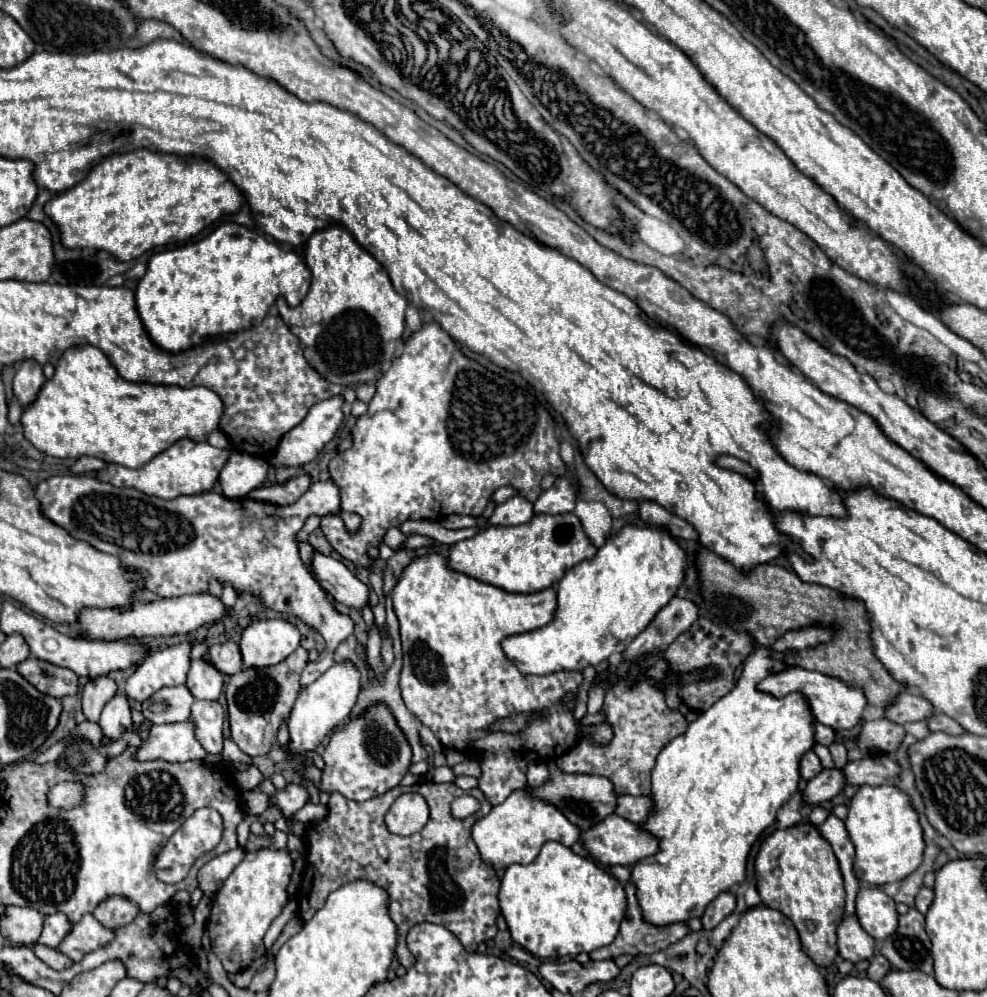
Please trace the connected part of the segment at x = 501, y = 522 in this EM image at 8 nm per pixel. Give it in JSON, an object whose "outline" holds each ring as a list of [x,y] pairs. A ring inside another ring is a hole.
{"outline":[[[513,496],[507,502],[499,504],[489,518],[489,524],[493,526],[519,526],[529,522],[535,516],[533,504],[523,496]]]}

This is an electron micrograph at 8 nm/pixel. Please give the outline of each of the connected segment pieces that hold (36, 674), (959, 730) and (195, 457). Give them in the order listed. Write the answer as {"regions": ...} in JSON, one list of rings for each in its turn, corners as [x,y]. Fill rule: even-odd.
{"regions":[[[[29,656],[25,662],[19,662],[17,672],[39,692],[49,694],[53,698],[75,696],[79,690],[79,678],[77,674],[73,674],[73,670],[55,666],[33,656]]],[[[935,714],[933,718],[927,720],[927,724],[929,724],[929,728],[931,728],[933,732],[947,732],[947,734],[953,734],[953,736],[965,734],[963,726],[959,726],[955,720],[951,720],[951,718],[945,716],[945,714]]],[[[181,438],[177,444],[173,444],[165,452],[157,454],[145,466],[131,470],[131,468],[119,466],[119,464],[109,464],[107,468],[97,472],[97,480],[109,482],[113,486],[129,486],[143,494],[157,496],[163,500],[173,500],[181,494],[209,492],[215,486],[215,482],[219,480],[219,472],[223,470],[229,454],[231,454],[231,450],[227,450],[227,448],[215,448],[207,442],[195,442],[189,438]]]]}

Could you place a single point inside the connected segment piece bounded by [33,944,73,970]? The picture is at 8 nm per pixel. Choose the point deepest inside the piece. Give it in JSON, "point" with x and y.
{"point":[52,956]}

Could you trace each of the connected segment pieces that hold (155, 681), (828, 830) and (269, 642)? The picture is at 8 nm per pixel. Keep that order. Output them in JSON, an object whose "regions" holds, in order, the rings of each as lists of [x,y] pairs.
{"regions":[[[[179,642],[145,658],[145,662],[127,680],[127,696],[143,702],[163,686],[185,684],[191,662],[191,648],[191,642]]],[[[829,814],[827,820],[817,828],[819,834],[831,844],[837,860],[839,860],[839,868],[843,874],[843,886],[847,892],[847,902],[845,902],[845,916],[855,914],[855,896],[859,890],[859,880],[853,874],[853,858],[855,858],[855,848],[849,840],[849,834],[845,830],[843,820],[839,820],[837,816]]],[[[271,618],[249,624],[239,646],[247,668],[265,668],[285,660],[299,646],[299,640],[301,634],[291,622],[283,618]]]]}

